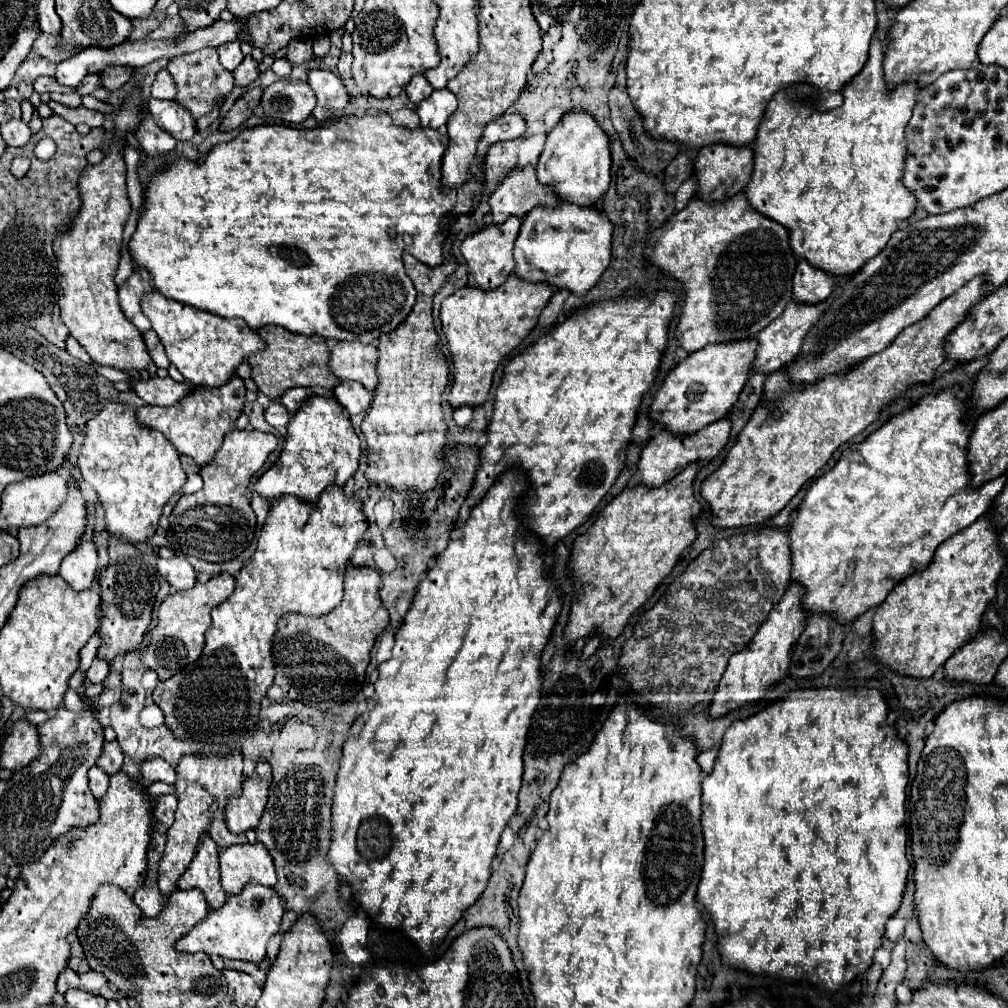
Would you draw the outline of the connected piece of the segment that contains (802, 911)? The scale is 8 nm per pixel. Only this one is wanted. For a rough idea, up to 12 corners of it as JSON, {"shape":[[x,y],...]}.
{"shape":[[879,692],[733,722],[697,888],[725,966],[833,994],[909,872]]}

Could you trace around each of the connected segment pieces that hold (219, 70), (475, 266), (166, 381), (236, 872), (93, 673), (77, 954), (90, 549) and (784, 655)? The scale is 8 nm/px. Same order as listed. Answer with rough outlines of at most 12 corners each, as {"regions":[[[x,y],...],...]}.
{"regions":[[[217,48],[171,58],[175,102],[195,120],[235,86]],[[521,220],[463,240],[477,288],[495,290],[513,274]],[[131,378],[133,392],[147,404],[173,406],[187,384],[173,378]],[[261,842],[221,848],[221,886],[235,894],[249,880],[277,884]],[[93,660],[87,670],[87,682],[97,684],[109,676],[109,662]],[[73,932],[67,936],[71,944],[69,968],[77,974],[91,970],[83,948]],[[81,542],[61,562],[59,576],[73,590],[97,578],[97,550]],[[789,584],[729,660],[707,718],[759,704],[785,678],[807,612]]]}

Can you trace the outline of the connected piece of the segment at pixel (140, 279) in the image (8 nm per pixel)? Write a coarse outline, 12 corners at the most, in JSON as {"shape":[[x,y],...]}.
{"shape":[[143,268],[119,286],[119,304],[141,332],[151,328],[141,312],[143,294],[153,292]]}

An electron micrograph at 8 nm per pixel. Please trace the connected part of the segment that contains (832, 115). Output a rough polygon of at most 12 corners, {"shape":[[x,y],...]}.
{"shape":[[873,40],[843,106],[779,92],[751,208],[797,258],[855,274],[917,200],[901,184],[919,88]]}

